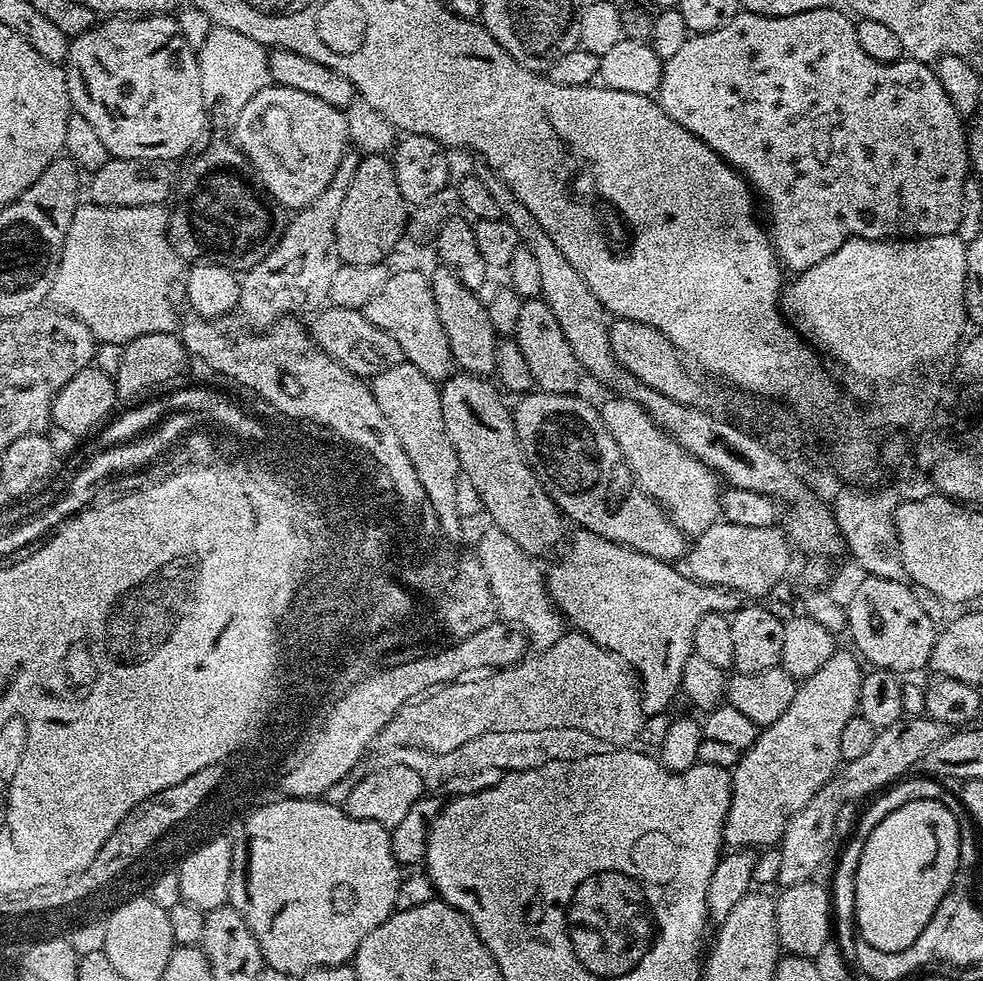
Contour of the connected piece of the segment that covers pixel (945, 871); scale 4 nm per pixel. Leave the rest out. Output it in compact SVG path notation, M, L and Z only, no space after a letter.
M911 800L910 802L906 802L906 806L895 808L889 816L882 818L882 822L878 822L878 826L874 826L870 838L864 843L864 849L860 855L858 870L856 871L856 914L854 917L854 924L858 929L859 939L874 950L907 952L911 943L937 919L938 913L945 903L948 892L952 888L956 871L960 869L961 855L962 833L960 831L960 824L954 818L954 814L950 814L950 810L946 810L946 806L940 803L939 800Z

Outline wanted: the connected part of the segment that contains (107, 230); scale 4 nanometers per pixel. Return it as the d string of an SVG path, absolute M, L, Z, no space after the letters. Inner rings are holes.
M84 202L74 214L66 234L62 262L54 278L51 299L63 311L86 322L97 341L126 345L134 338L142 338L142 334L177 331L177 309L171 302L166 302L166 298L170 294L170 286L181 275L182 262L174 262L176 251L172 246L166 246L169 213L164 210L154 205L144 208L108 208L106 205ZM78 298L98 300L104 310L78 310Z

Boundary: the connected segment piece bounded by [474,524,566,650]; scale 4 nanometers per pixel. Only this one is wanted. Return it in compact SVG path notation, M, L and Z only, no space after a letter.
M493 524L489 525L481 534L474 552L486 572L497 613L503 621L519 624L529 643L538 650L549 648L564 635L565 621L548 596L543 573L508 534Z

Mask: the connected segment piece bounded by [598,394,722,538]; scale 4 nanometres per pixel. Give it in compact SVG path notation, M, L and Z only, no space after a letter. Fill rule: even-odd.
M616 394L598 408L598 420L603 431L609 432L624 452L637 484L663 506L672 521L687 537L700 536L721 519L722 480L713 469L706 467L694 454L672 440L638 402Z

